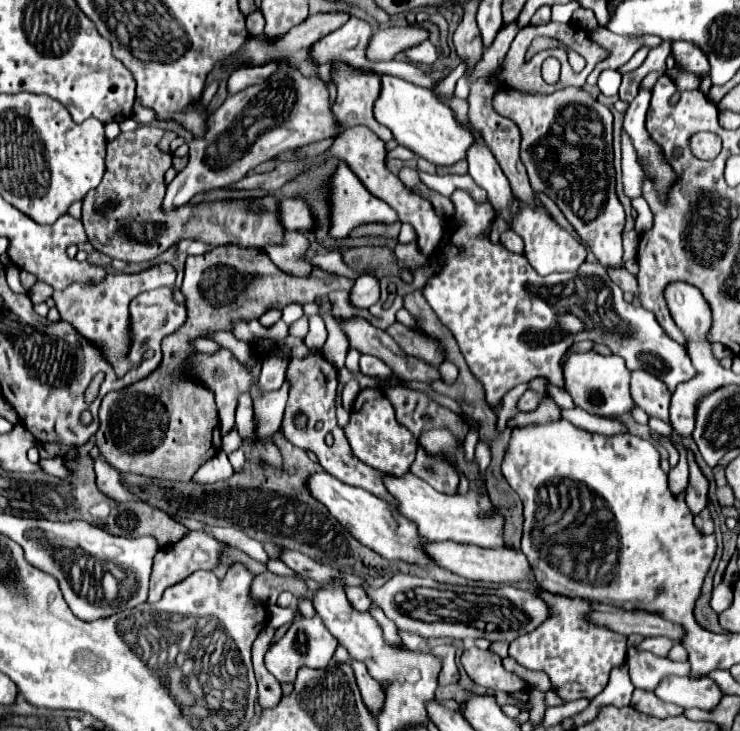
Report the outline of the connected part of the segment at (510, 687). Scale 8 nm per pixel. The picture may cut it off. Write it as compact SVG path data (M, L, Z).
M467 648L461 656L461 664L469 678L487 690L503 690L509 694L529 690L529 684L517 674L505 670L501 658L489 650Z

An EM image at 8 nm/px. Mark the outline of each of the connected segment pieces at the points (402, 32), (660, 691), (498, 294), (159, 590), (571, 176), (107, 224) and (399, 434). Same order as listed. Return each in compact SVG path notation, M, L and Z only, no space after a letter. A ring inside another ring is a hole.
M417 26L379 28L369 40L365 56L367 56L367 60L373 60L373 62L391 60L397 52L401 52L409 46L415 46L423 40L427 40L427 32Z
M669 676L659 684L655 690L655 696L663 702L677 704L681 708L701 708L701 710L713 710L721 698L723 692L711 678L701 678L701 680L691 680L691 678L679 678L679 676Z
M455 190L449 198L455 206L453 226L443 232L443 238L439 240L439 246L435 250L435 256L443 258L443 266L439 266L439 270L429 276L427 284L423 286L423 296L437 318L443 322L443 326L447 326L455 336L471 372L485 386L487 404L493 410L497 408L503 394L513 386L527 384L537 376L547 376L547 344L573 344L577 340L593 340L597 344L605 344L613 354L625 358L629 370L649 370L651 374L667 382L671 392L679 382L685 382L695 374L685 348L681 344L675 344L675 340L671 340L663 332L663 328L659 328L653 312L645 310L639 304L625 302L621 288L607 278L601 264L585 262L577 272L539 276L527 264L525 256L507 250L501 242L493 244L489 240L489 232L495 222L495 212L489 202L477 202L465 190ZM589 278L601 282L599 294L587 286L587 282L591 282ZM569 314L581 318L581 330L573 332L571 326L565 324L563 318L571 318Z
M189 530L179 542L165 546L157 552L155 562L153 562L153 570L151 570L151 584L149 584L149 596L147 602L155 602L159 600L159 596L163 594L163 590L171 584L177 584L179 580L187 578L189 574L193 574L195 570L213 570L219 564L219 558L223 554L223 546L225 542L217 540L215 536L211 536L207 530Z
M565 88L553 94L521 94L513 90L499 90L493 100L497 114L513 120L523 138L521 162L527 168L531 186L535 192L545 192L573 224L579 238L591 248L595 258L603 266L621 266L621 234L625 226L625 210L615 192L615 168L613 168L613 114L607 106L591 98L581 88Z
M139 126L133 132L121 132L107 144L103 180L83 198L81 222L95 250L133 264L157 258L179 240L201 240L209 246L233 244L259 250L269 244L283 244L285 228L279 216L281 200L271 194L249 200L187 202L165 212L161 206L167 188L163 174L171 166L171 154L159 152L157 148L163 134L165 130L157 126Z
M367 388L367 390L359 392L359 396L355 398L353 408L351 408L351 420L345 426L345 436L353 448L353 454L361 462L365 462L381 472L403 476L409 472L409 466L415 460L415 452L417 452L415 438L407 428L397 424L393 406L379 388Z

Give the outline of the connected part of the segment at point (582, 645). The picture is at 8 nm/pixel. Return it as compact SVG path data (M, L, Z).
M549 592L541 594L551 608L551 618L509 646L509 656L515 658L521 666L531 670L543 670L549 674L551 684L559 688L559 696L565 702L577 698L595 698L607 684L609 672L613 666L619 666L627 656L627 638L615 634L607 628L587 624L585 614L591 610L585 600L555 596Z

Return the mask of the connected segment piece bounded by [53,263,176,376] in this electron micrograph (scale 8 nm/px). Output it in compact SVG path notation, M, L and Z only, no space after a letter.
M160 263L159 266L152 266L139 274L107 274L103 280L95 284L71 284L65 290L53 292L55 306L59 308L59 314L63 320L71 322L79 334L87 336L89 340L95 340L103 352L109 356L109 360L115 364L115 370L119 376L131 368L129 360L125 358L127 354L127 344L129 344L129 302L145 292L145 290L155 290L165 285L174 285L176 272L167 263Z

